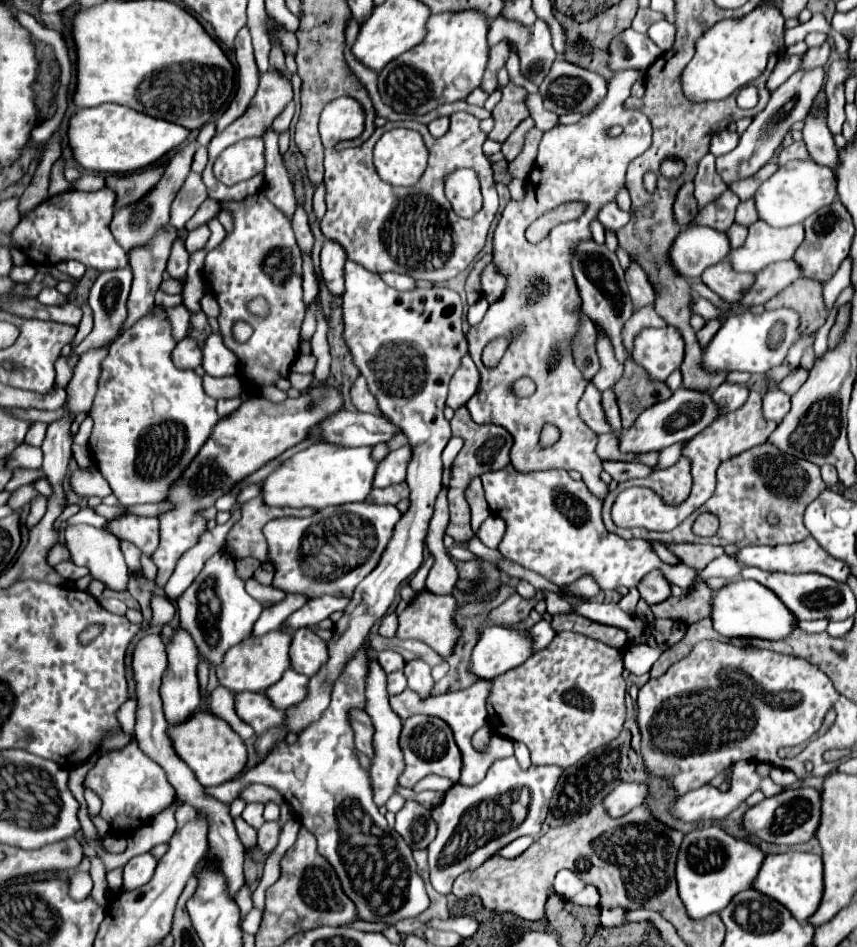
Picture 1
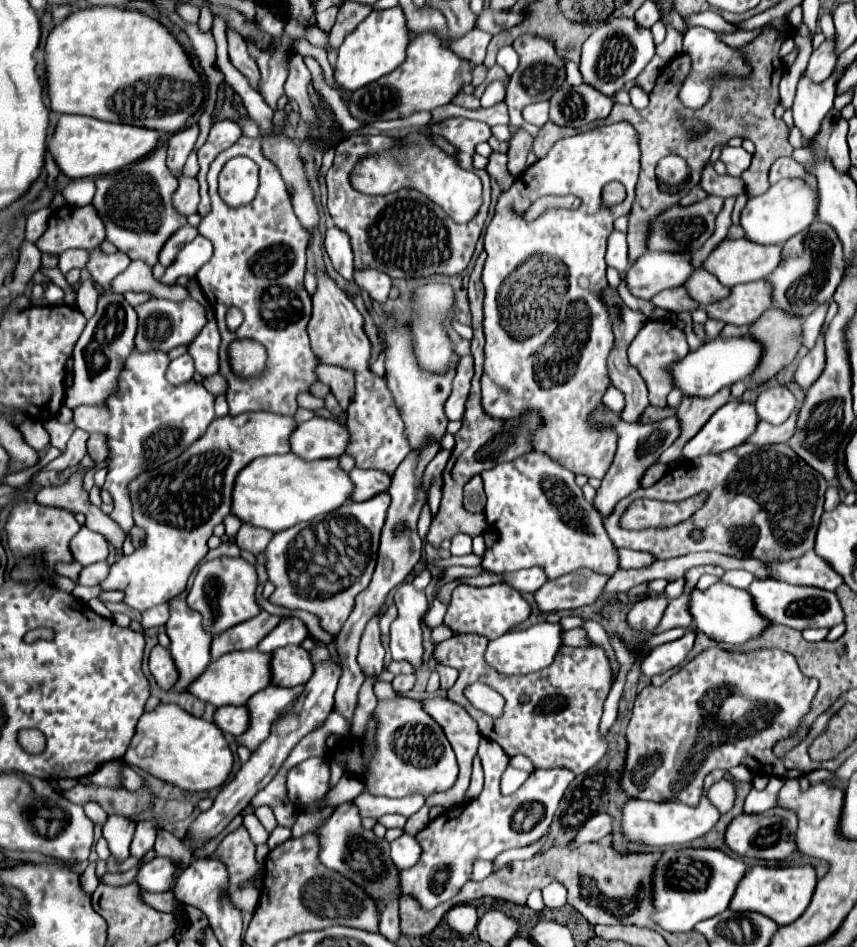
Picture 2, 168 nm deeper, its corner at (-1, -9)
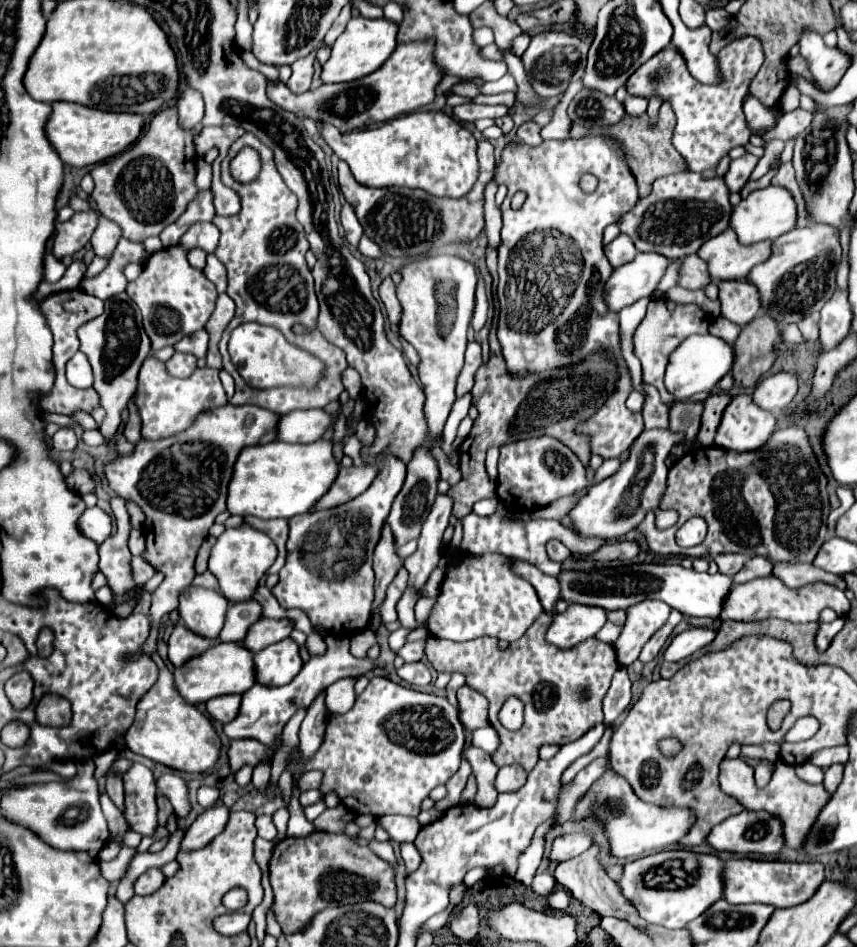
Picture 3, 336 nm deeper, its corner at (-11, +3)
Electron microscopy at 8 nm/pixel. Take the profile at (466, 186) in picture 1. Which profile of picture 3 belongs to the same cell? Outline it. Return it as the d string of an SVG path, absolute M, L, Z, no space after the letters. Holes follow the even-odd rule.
M417 110L407 116L393 118L389 122L383 122L377 128L367 130L355 130L349 134L341 134L331 124L319 124L319 132L327 140L327 144L333 148L333 152L349 164L355 180L365 186L373 188L389 188L389 186L405 186L405 188L421 188L429 192L431 196L439 198L463 198L473 188L477 176L479 176L479 162L477 162L477 140L471 132L471 128L441 112L441 110Z

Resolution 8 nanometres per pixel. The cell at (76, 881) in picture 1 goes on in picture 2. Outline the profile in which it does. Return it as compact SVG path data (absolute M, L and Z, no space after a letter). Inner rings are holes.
M91 860L89 862L89 866L87 866L87 870L81 874L81 888L87 892L87 894L93 894L95 892L95 888L99 886L99 878L97 878L96 873L96 861Z

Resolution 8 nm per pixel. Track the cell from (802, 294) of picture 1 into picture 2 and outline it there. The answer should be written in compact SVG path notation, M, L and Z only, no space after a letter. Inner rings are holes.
M769 308L753 322L751 334L765 346L765 356L757 372L751 376L751 388L767 378L773 378L781 368L795 360L799 348L803 346L801 326L801 316L789 316L789 312L781 312L781 308Z

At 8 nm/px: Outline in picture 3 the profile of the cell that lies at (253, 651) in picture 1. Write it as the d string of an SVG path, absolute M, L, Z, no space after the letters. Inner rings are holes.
M217 642L201 656L187 660L187 664L181 664L179 668L173 668L173 678L175 678L177 692L181 692L183 700L187 700L189 704L207 702L223 694L243 694L247 688L255 684L253 654L247 652L241 644Z

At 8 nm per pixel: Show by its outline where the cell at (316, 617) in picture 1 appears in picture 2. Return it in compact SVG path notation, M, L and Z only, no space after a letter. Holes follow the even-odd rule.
M287 618L281 620L265 638L263 642L257 646L257 650L263 652L275 652L277 648L289 646L289 644L301 644L303 640L309 638L309 630L307 626L299 620L299 618Z

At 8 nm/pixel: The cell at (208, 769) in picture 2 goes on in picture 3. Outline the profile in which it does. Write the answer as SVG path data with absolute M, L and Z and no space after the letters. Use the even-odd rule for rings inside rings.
M155 652L151 658L159 664L159 680L155 682L155 688L147 690L137 704L135 724L127 730L125 736L127 748L135 754L181 772L199 774L213 768L219 758L221 742L215 728L211 726L211 720L179 696L173 684L173 674L163 664L161 656Z

